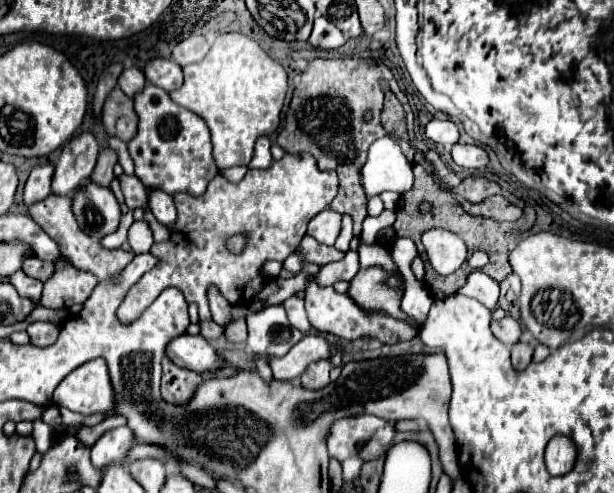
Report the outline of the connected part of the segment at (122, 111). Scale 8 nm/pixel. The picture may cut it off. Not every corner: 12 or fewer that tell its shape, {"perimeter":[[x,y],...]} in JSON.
{"perimeter":[[120,88],[106,98],[102,124],[110,138],[136,136],[134,102]]}

